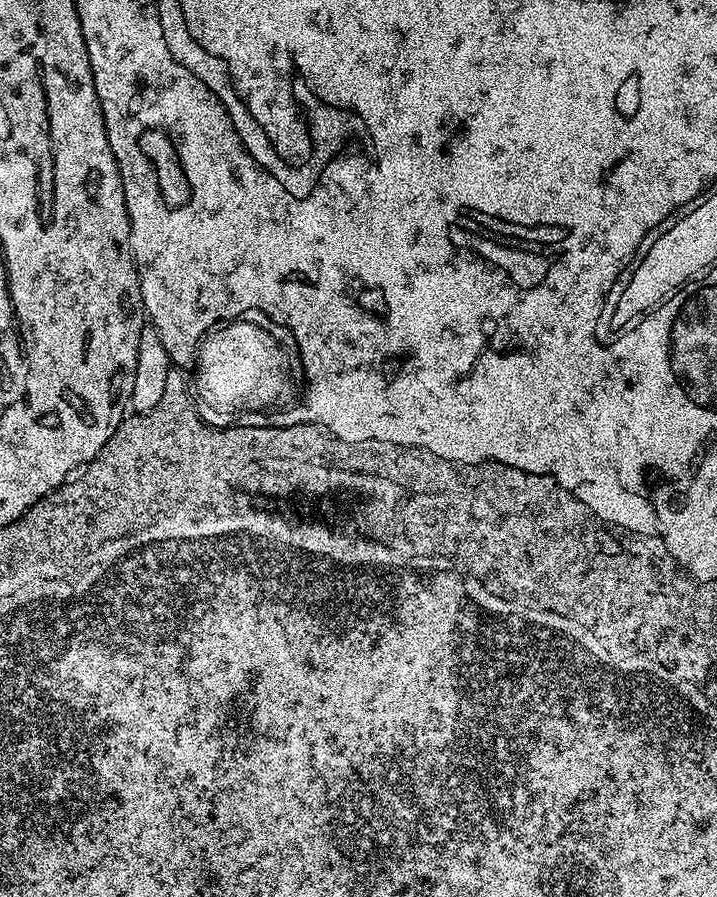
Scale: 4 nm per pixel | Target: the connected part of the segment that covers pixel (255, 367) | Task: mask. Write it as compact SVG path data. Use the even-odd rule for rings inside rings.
M231 317L228 321L219 321L217 325L204 329L198 338L194 366L190 369L192 388L196 391L194 403L200 415L212 422L223 422L228 415L237 415L233 408L240 408L244 404L257 405L264 396L264 364L268 364L268 328L260 332L260 323ZM251 372L252 375L254 372L252 381L244 380L240 384L240 379L250 375Z

